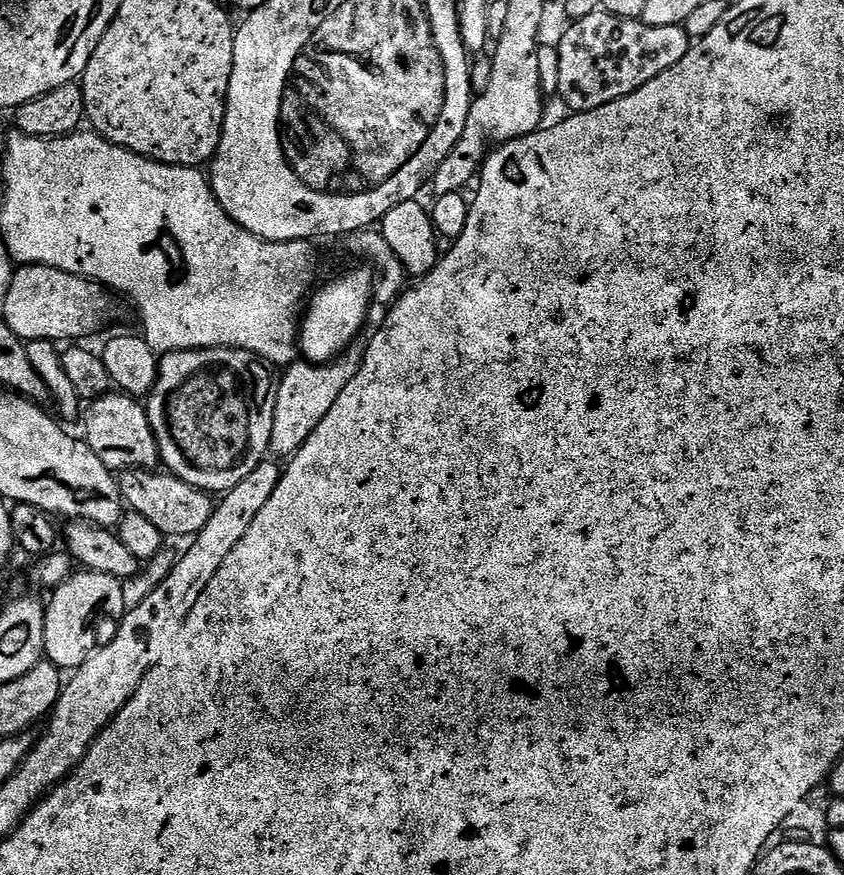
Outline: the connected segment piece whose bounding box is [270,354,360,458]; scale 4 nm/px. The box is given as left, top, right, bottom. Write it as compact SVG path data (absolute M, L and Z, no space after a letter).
M344 354L327 364L293 362L283 369L284 377L279 377L276 386L274 430L270 430L270 452L273 457L291 458L307 442L310 434L314 434L314 430L318 430L318 422L322 422L322 418L326 418L326 414L330 414L330 406L334 406L334 402L338 402L338 394L342 394L342 390L346 390L350 378L354 378L354 374L360 369L360 360L356 358L351 360L350 357L351 355Z

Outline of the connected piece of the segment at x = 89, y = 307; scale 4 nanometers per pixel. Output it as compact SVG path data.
M26 264L17 267L12 273L12 281L2 298L2 319L25 342L80 342L83 336L92 336L99 328L107 326L112 316L111 298L101 285L93 281L66 274L45 264Z

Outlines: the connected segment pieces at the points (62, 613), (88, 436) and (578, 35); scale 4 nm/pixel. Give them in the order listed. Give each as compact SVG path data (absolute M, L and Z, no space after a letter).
M76 570L51 589L50 596L52 601L47 601L44 610L44 656L58 669L78 669L98 647L96 623L100 616L119 618L124 615L124 585L110 574Z
M123 394L100 396L83 409L83 424L83 439L87 440L90 450L94 450L98 454L98 458L102 458L102 462L107 468L152 470L160 464L160 451L148 421L145 405L139 399Z
M603 10L571 21L567 26L564 37L558 41L560 57L556 92L573 113L598 110L598 106L606 106L618 98L626 98L626 94L634 94L634 90L646 86L646 82L658 78L658 74L670 70L670 66L678 66L678 62L686 58L690 47L690 37L683 26L650 26L641 19L618 18Z

